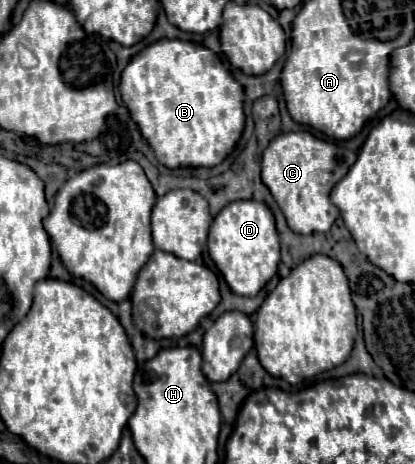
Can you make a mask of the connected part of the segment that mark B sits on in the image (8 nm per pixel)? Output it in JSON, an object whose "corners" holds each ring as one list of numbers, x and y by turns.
{"corners":[[158,40,132,58,120,76,120,92,140,134,166,168,214,168,236,146,244,130,244,90,232,78,220,56,202,44,182,40]]}

